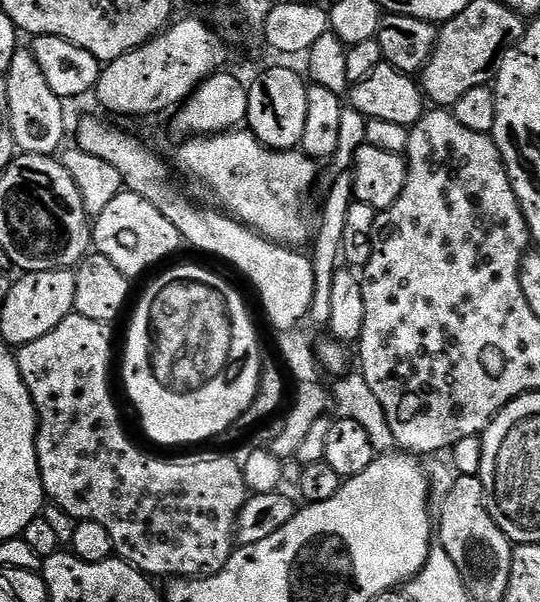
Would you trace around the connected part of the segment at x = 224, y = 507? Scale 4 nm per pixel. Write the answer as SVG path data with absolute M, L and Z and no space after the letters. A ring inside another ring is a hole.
M73 313L65 317L65 321L57 325L57 329L45 333L45 337L37 337L37 341L26 343L24 347L18 348L19 372L29 389L35 414L39 420L39 433L35 437L35 444L39 454L39 472L43 478L43 494L54 506L60 507L75 520L88 519L97 521L97 525L105 525L105 533L109 533L112 552L148 577L160 575L163 581L171 581L176 577L194 579L221 573L221 569L225 569L231 552L236 546L235 522L249 498L249 488L243 476L240 460L230 459L227 455L187 455L184 459L154 459L153 456L146 455L141 448L131 444L130 437L123 432L119 411L111 400L111 330L108 324Z

